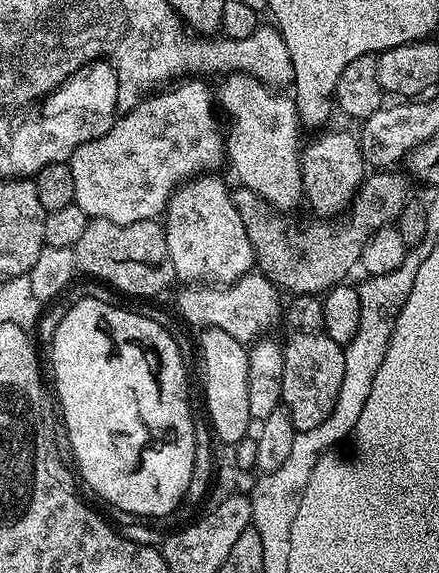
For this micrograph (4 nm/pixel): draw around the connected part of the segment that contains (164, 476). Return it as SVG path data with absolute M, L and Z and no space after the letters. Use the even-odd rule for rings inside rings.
M82 298L71 305L56 330L55 338L48 345L50 362L54 365L54 386L58 389L58 402L62 405L62 418L66 421L66 434L70 437L70 450L78 461L78 470L82 478L103 498L111 502L118 510L126 514L139 514L142 518L160 520L168 512L175 510L182 502L192 476L194 467L194 428L196 418L190 415L190 386L186 383L188 369L181 360L178 350L179 339L166 328L150 320L146 312L137 314L134 310L125 310L122 306L113 306L110 302L101 302L98 298Z

